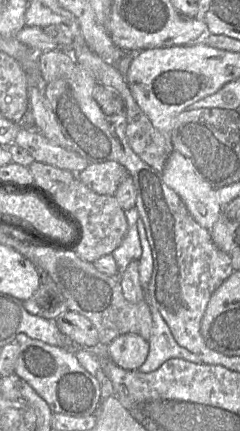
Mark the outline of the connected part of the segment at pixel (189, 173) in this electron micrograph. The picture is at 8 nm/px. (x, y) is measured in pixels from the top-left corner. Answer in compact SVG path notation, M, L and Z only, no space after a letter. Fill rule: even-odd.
M177 150L171 152L162 174L165 183L180 196L194 220L210 231L223 214L223 206L216 189L206 182L190 160ZM199 202L207 206L205 214L199 212Z

